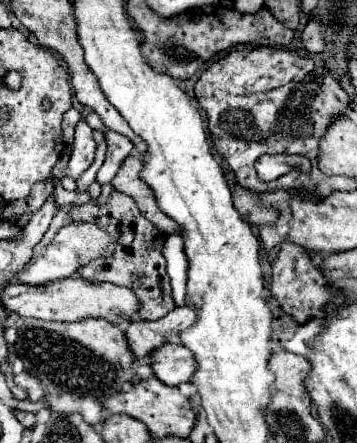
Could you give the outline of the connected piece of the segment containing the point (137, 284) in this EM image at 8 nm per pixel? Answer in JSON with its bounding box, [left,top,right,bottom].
[70,195,176,319]

